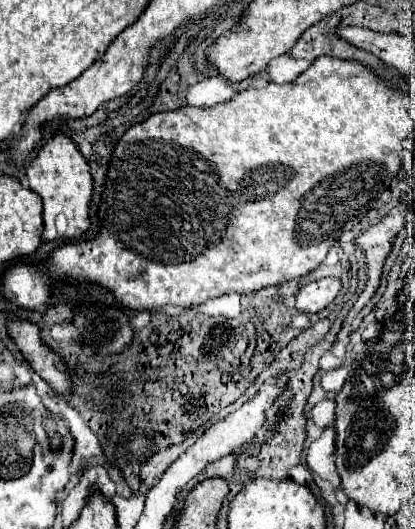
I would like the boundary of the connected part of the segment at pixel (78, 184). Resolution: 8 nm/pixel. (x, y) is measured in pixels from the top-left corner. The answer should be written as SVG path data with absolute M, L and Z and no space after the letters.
M56 133L44 147L38 151L38 155L32 159L32 163L26 169L30 189L38 193L44 201L44 241L54 241L64 237L70 241L82 239L90 233L90 201L94 191L94 181L90 175L90 165L78 151L78 147L66 137Z

